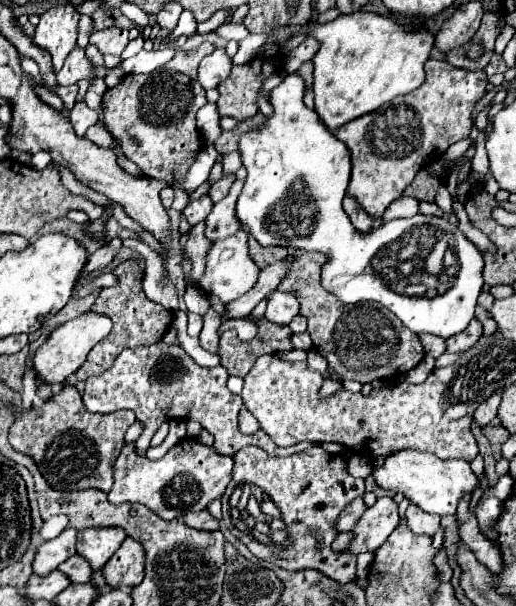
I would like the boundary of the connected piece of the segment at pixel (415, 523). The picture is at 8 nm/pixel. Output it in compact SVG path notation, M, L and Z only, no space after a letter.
M409 505L407 507L407 523L409 523L409 529L415 533L415 535L429 535L433 537L439 529L439 515L431 515L431 513L425 513L421 511L417 505Z

